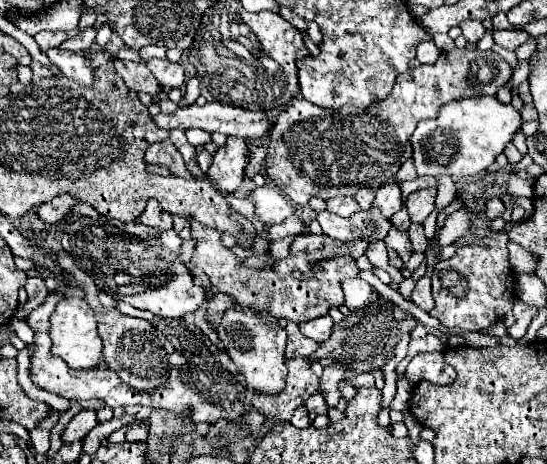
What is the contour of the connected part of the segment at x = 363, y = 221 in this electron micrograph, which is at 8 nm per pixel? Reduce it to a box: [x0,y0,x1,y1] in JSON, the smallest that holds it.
[318,209,392,241]

